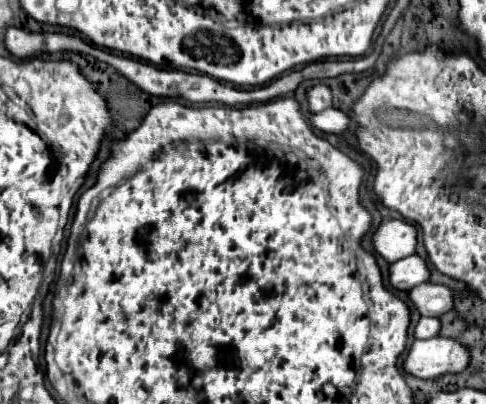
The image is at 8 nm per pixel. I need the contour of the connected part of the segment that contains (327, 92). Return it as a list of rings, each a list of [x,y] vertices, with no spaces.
[[[318,84],[308,90],[308,110],[310,112],[322,112],[326,108],[332,108],[332,90],[326,84]]]

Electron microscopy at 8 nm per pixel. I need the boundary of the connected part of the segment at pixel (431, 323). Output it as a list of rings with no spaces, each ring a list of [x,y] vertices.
[[[420,318],[418,326],[414,330],[414,336],[416,338],[422,338],[422,340],[434,338],[434,336],[440,334],[440,328],[442,328],[442,324],[440,324],[438,318]]]

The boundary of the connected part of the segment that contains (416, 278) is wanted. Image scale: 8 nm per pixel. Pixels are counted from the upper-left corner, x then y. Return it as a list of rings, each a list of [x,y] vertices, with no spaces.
[[[418,254],[390,264],[390,284],[398,290],[410,290],[416,284],[424,284],[428,280],[430,268],[426,260],[422,260]]]

